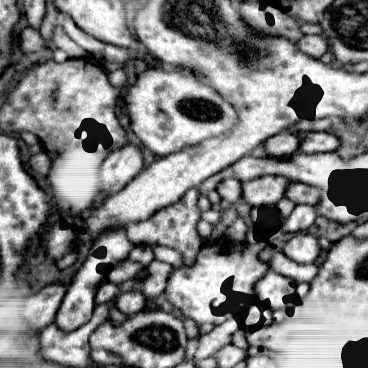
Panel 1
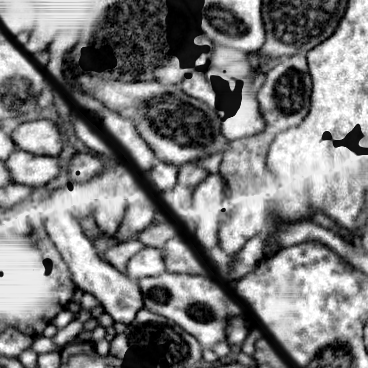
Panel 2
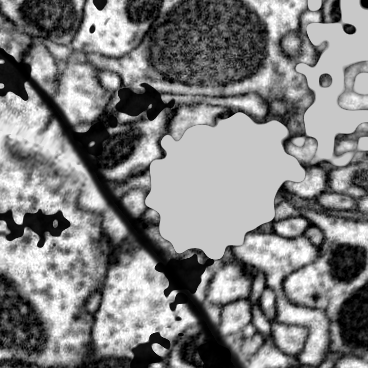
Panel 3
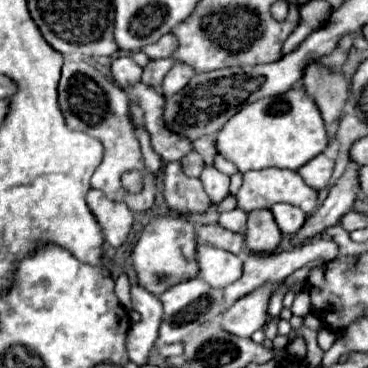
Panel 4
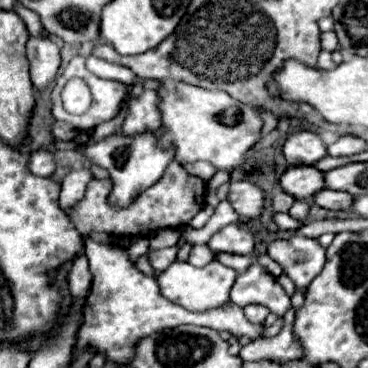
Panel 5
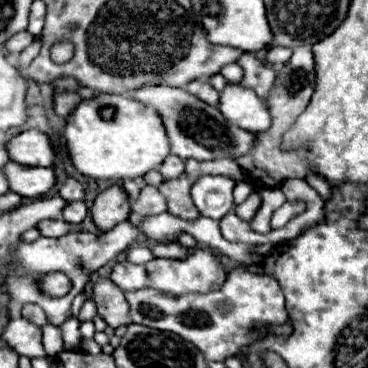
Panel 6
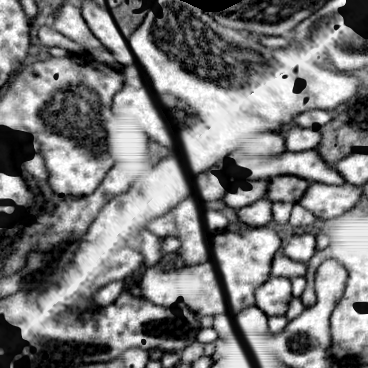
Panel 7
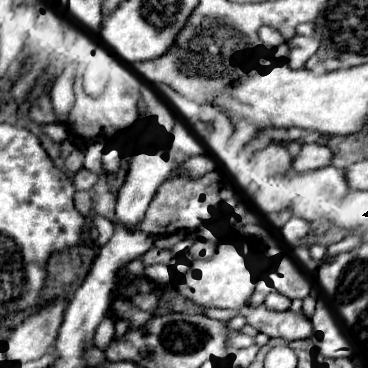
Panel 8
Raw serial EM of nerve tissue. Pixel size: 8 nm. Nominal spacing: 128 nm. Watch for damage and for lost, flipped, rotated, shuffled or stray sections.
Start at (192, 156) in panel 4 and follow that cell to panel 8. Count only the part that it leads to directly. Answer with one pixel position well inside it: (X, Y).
(346, 102)

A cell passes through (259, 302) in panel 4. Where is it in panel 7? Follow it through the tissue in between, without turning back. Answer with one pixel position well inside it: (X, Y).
(253, 321)

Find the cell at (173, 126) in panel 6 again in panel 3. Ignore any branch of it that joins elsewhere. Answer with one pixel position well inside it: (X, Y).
(118, 151)

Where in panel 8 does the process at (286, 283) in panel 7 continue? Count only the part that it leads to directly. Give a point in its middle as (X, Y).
(289, 277)

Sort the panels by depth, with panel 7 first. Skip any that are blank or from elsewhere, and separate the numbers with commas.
7, 1, 8, 5, 3, 6, 2, 4

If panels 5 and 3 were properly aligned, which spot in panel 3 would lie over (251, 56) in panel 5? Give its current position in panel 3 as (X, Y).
(236, 58)

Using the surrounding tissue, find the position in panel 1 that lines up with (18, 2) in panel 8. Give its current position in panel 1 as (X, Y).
(6, 19)

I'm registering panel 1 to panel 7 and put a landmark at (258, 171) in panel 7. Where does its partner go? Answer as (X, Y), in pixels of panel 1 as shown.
(262, 171)

